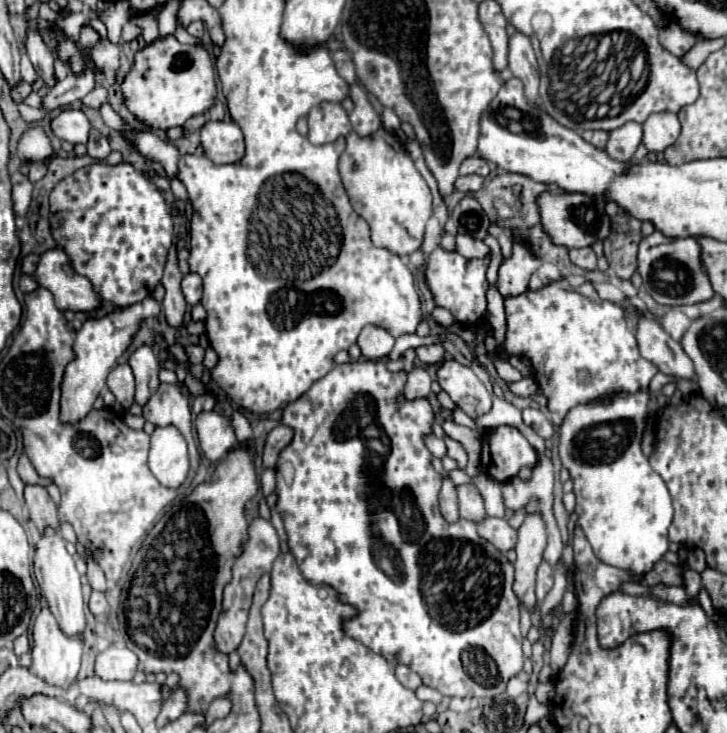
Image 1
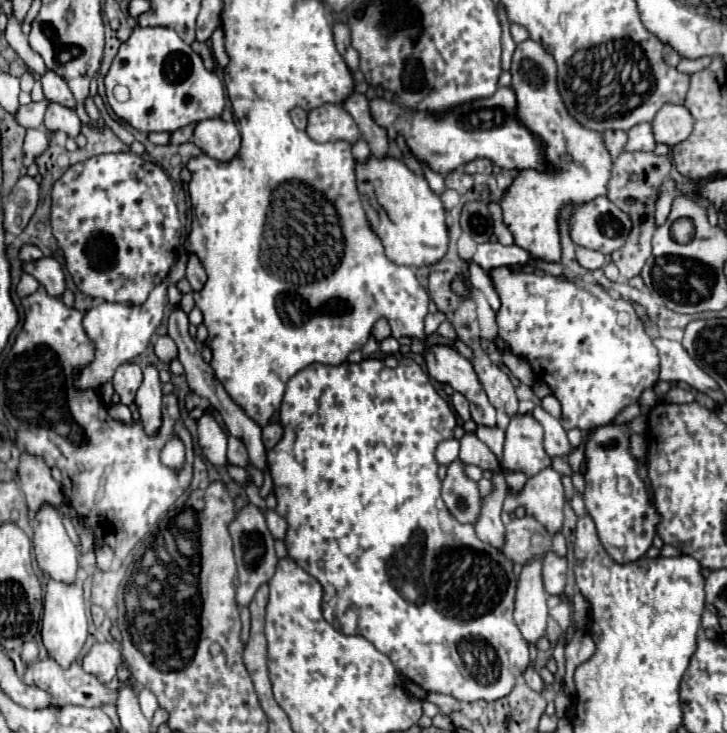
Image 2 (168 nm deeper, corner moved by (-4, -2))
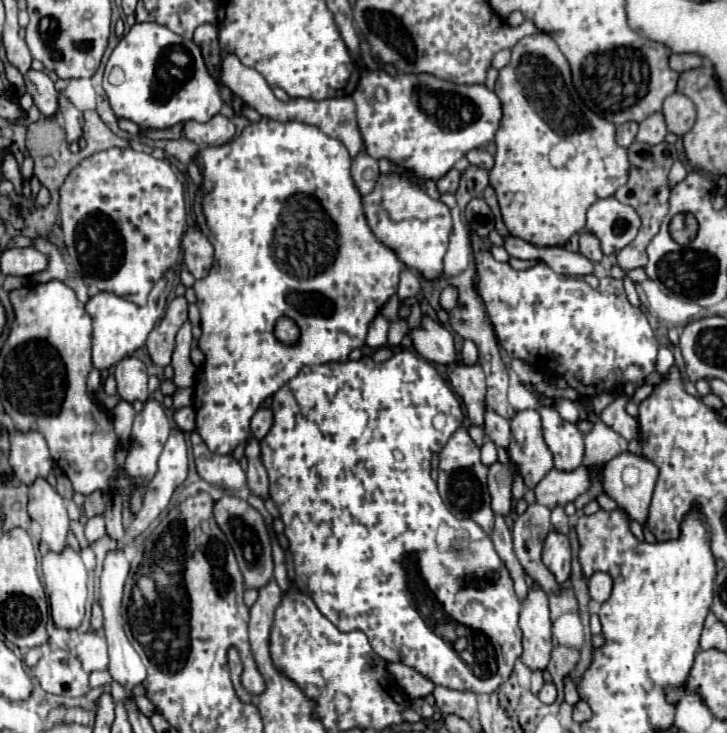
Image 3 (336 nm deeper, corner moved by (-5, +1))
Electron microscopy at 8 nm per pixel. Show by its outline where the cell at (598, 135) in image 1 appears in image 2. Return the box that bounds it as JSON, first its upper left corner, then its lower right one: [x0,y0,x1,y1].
[603,131,627,159]

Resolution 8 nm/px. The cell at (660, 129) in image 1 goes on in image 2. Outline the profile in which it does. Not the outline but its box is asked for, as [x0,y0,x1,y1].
[651,105,693,147]

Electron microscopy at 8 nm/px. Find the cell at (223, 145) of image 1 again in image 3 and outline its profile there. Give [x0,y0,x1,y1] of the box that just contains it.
[182,114,234,146]

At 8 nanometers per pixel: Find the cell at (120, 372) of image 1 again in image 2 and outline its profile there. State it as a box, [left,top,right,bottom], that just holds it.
[113,363,143,405]

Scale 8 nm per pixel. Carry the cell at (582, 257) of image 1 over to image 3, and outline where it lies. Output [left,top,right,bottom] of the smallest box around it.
[580,230,602,262]

